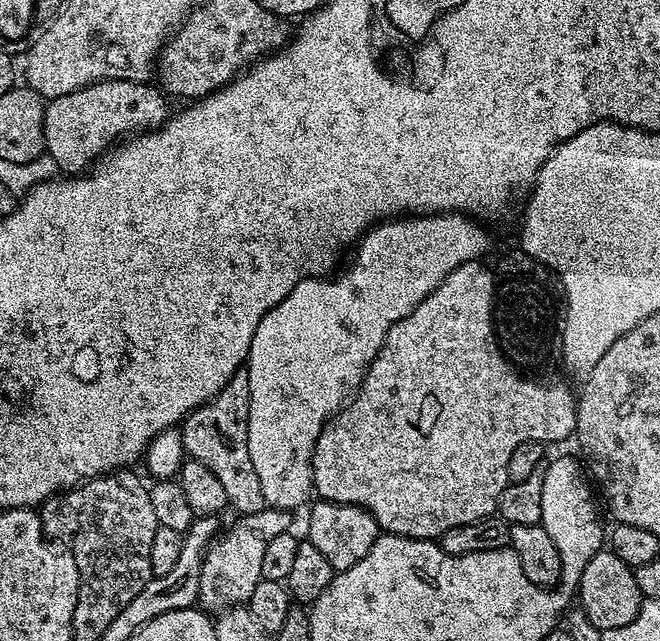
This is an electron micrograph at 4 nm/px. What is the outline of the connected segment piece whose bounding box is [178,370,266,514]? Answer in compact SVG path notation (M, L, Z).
M241 370L235 372L230 378L230 382L226 382L226 386L222 386L222 390L212 400L207 400L202 406L198 406L189 416L184 417L179 425L178 431L184 450L189 460L197 460L202 462L202 466L207 466L209 470L214 470L214 474L218 474L218 482L222 482L222 486L226 489L226 498L229 505L237 513L245 512L261 512L266 507L262 498L262 485L258 483L258 473L254 470L254 462L250 462L250 446L248 445L248 423L250 422L250 378L247 371Z

